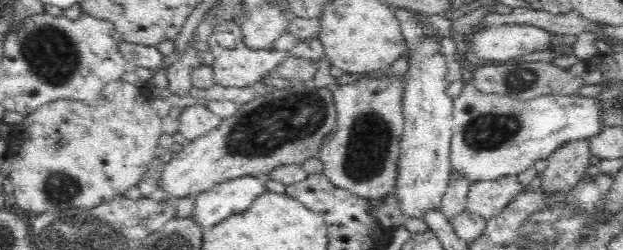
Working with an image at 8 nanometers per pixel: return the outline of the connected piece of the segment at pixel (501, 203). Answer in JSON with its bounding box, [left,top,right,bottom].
[466,176,524,220]

